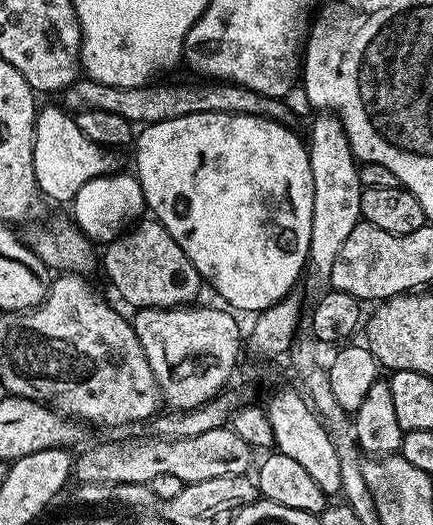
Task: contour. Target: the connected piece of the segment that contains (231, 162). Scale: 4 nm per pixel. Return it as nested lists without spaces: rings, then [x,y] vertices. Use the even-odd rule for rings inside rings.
[[[207,111],[205,114],[191,114],[179,116],[178,119],[163,120],[159,123],[146,125],[136,135],[137,169],[135,175],[141,182],[142,192],[145,194],[145,205],[151,211],[152,217],[170,233],[178,242],[179,248],[186,254],[201,274],[206,283],[213,285],[213,290],[222,298],[226,307],[234,311],[253,310],[260,312],[268,306],[273,306],[281,297],[298,285],[309,256],[309,241],[311,240],[311,212],[313,211],[313,177],[306,143],[297,134],[289,131],[286,123],[275,119],[260,118],[258,115],[219,114]]]

